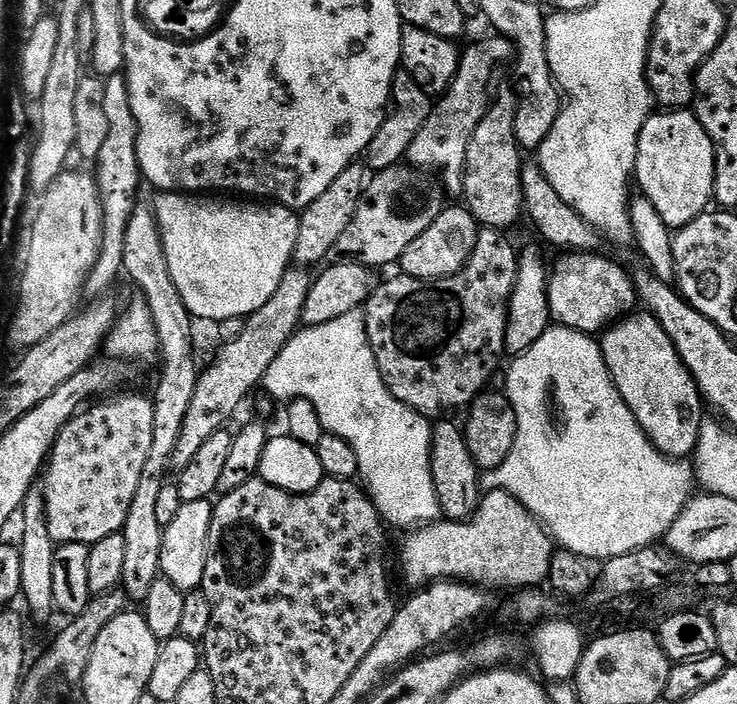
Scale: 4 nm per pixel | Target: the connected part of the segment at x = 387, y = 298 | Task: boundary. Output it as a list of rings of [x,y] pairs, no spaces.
[[[481,227],[478,234],[478,242],[474,246],[474,254],[468,260],[468,265],[461,272],[445,280],[415,280],[403,274],[396,274],[393,280],[388,280],[385,284],[384,281],[377,283],[375,292],[372,293],[372,297],[368,299],[368,303],[362,309],[370,350],[374,350],[374,358],[378,362],[378,370],[382,374],[382,382],[386,382],[390,394],[394,394],[394,398],[398,398],[398,402],[410,406],[418,414],[429,418],[440,418],[445,414],[452,414],[448,412],[458,411],[459,408],[462,408],[462,410],[467,409],[472,401],[491,385],[488,383],[491,382],[492,375],[499,370],[500,359],[505,359],[504,343],[506,342],[508,307],[511,304],[511,294],[514,290],[519,262],[518,248],[515,248],[504,236],[507,235],[499,228]]]

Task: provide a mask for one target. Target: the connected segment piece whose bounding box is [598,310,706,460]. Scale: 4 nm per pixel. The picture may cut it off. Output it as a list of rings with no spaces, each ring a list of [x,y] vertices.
[[[646,310],[633,311],[613,323],[599,337],[598,343],[618,394],[622,394],[626,406],[630,406],[638,426],[648,435],[653,446],[662,455],[669,456],[673,460],[691,457],[695,453],[696,443],[700,437],[700,427],[706,419],[706,405],[700,399],[700,391],[690,370],[686,370],[686,366],[680,361],[678,350],[674,350],[670,334],[666,334],[666,330],[658,326],[658,318],[654,318]]]

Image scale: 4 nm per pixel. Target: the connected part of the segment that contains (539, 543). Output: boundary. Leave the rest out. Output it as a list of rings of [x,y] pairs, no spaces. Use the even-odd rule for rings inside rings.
[[[499,488],[484,492],[478,510],[467,520],[441,519],[434,524],[425,524],[413,531],[412,536],[400,548],[400,572],[410,589],[419,590],[438,580],[458,580],[474,584],[485,590],[492,588],[534,588],[543,585],[550,574],[550,558],[554,541],[547,529],[526,506]]]

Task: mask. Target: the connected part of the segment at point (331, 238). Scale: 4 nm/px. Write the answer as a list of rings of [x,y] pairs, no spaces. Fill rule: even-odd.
[[[354,162],[338,178],[334,178],[334,183],[325,190],[319,198],[314,198],[310,206],[306,206],[299,213],[300,225],[298,226],[298,242],[294,242],[293,261],[300,266],[313,266],[312,264],[323,265],[329,259],[334,250],[334,242],[350,226],[350,218],[358,210],[360,200],[364,197],[366,187],[366,168],[363,163]]]

